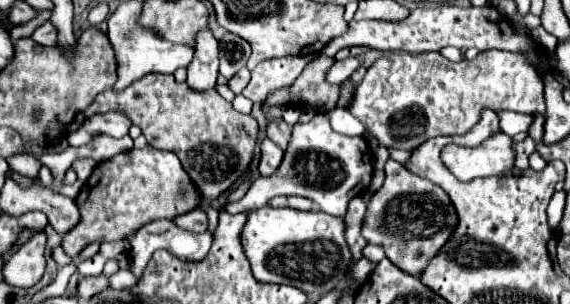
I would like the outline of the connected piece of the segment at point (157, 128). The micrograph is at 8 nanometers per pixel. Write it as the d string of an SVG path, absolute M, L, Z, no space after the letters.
M148 73L122 91L104 91L84 113L90 117L108 111L120 111L130 117L152 147L176 153L202 201L212 201L224 193L252 161L258 123L250 115L234 111L232 103L222 99L214 89L190 89L188 83L178 83L174 75Z

